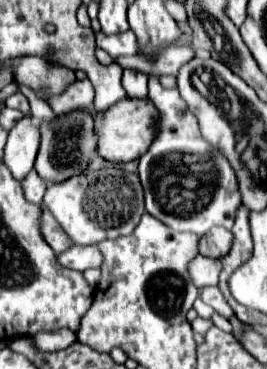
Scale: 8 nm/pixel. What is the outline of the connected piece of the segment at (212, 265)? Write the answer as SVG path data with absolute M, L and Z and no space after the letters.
M196 256L190 264L192 280L198 288L204 286L216 286L218 284L218 274L220 274L220 260L206 258L206 256Z

